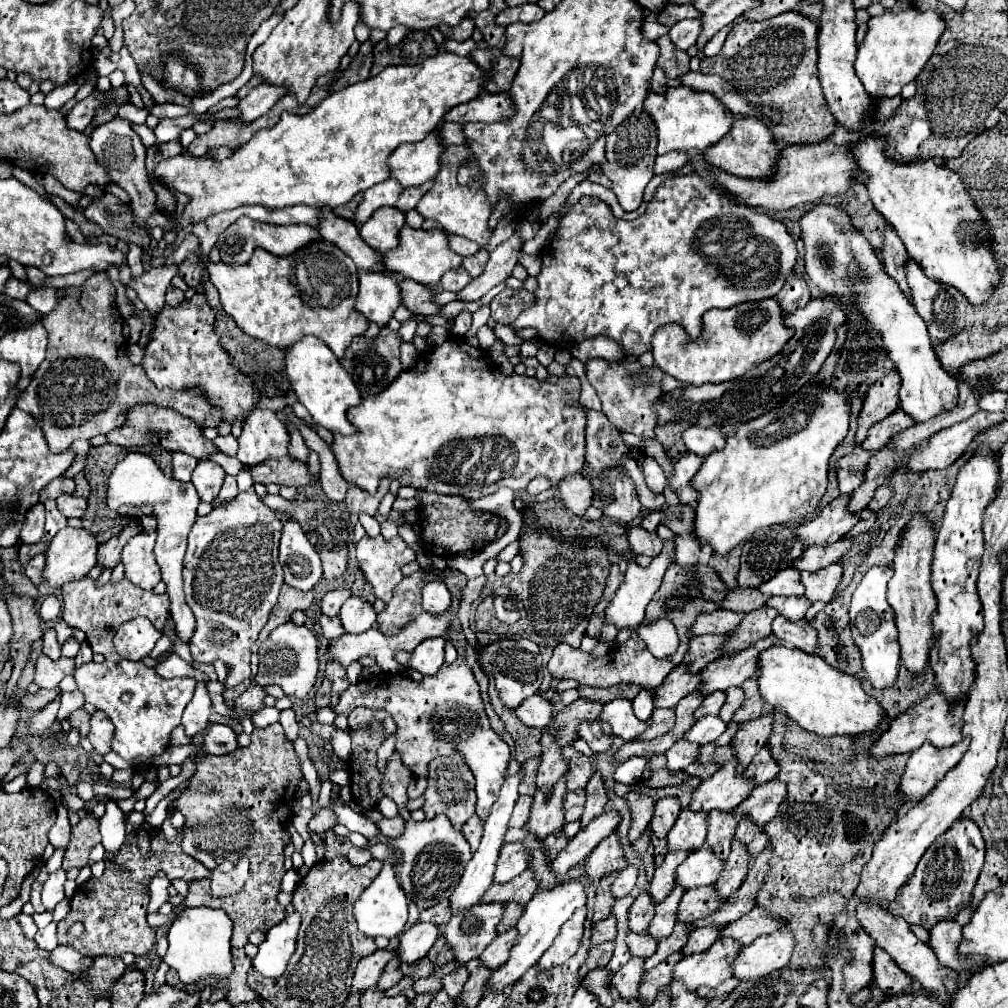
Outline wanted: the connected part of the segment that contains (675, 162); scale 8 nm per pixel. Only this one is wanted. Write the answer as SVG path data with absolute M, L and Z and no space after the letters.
M666 153L666 155L658 155L656 157L656 175L660 173L668 173L668 171L676 171L680 167L684 167L688 163L688 155L686 153Z

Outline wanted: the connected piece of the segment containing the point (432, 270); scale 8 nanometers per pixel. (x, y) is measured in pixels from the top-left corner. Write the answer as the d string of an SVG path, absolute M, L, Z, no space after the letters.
M404 225L402 233L400 233L400 247L392 249L390 253L384 253L384 257L386 257L386 267L392 273L398 273L406 279L418 281L428 287L436 285L440 281L442 273L462 265L462 257L450 249L448 235L440 227L436 227L432 231L424 231L424 229L412 229L412 227Z

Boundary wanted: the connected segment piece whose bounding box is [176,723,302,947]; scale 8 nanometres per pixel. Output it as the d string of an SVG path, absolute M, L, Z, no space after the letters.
M274 723L264 729L254 727L248 747L238 747L220 757L202 757L190 787L176 799L178 811L186 817L184 851L188 855L206 869L216 869L224 859L250 859L248 883L234 897L212 897L210 885L190 885L186 897L186 907L214 907L226 911L234 925L232 947L244 947L252 931L268 931L286 915L276 895L284 877L286 823L292 817L292 801L300 779L302 771L294 745L286 739L282 725Z

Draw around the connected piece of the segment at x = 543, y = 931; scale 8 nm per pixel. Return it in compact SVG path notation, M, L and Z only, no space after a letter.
M564 881L550 889L540 889L534 895L534 899L526 905L526 911L516 925L518 939L510 951L510 959L500 969L492 971L492 977L490 977L486 989L504 989L506 985L514 985L542 957L542 953L552 945L556 935L560 933L560 927L582 905L586 905L586 891L584 891L584 883L580 883L580 881Z

